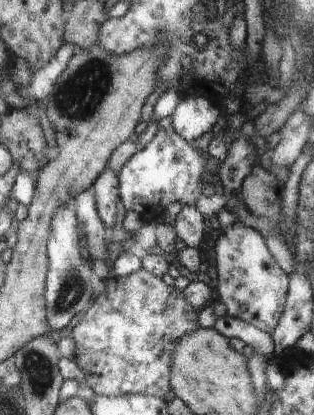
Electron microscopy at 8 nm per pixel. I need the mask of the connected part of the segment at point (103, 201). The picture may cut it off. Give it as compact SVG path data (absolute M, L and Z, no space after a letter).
M110 165L106 166L101 177L97 179L92 188L101 223L103 223L105 229L113 228L116 223L116 205L119 203L121 195L119 193L118 175L111 169Z

